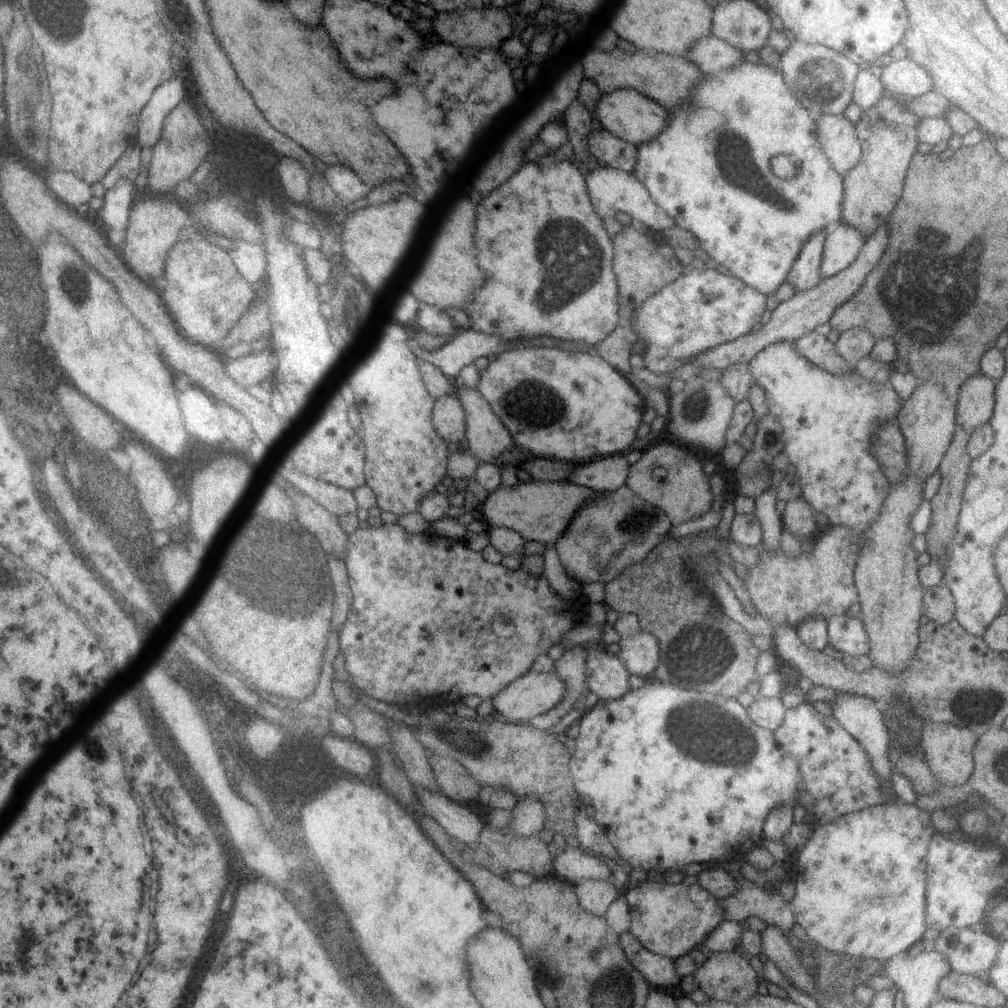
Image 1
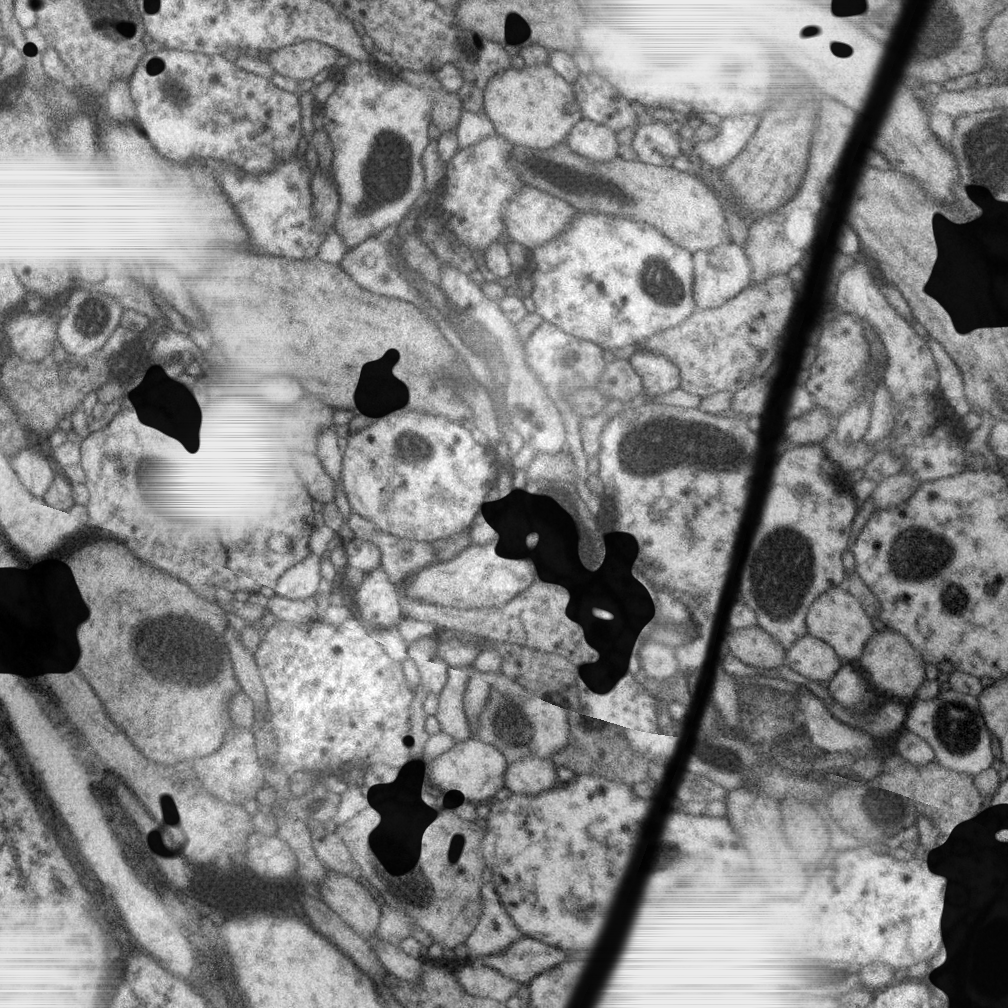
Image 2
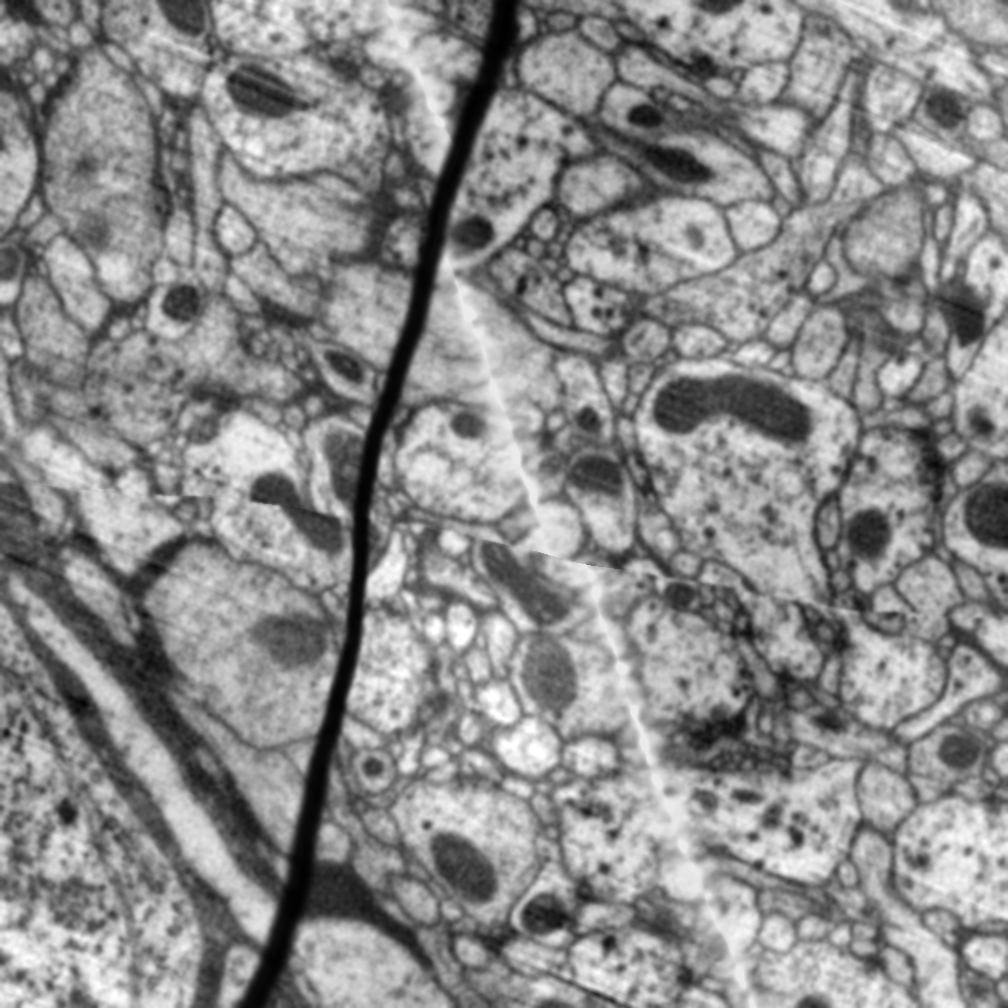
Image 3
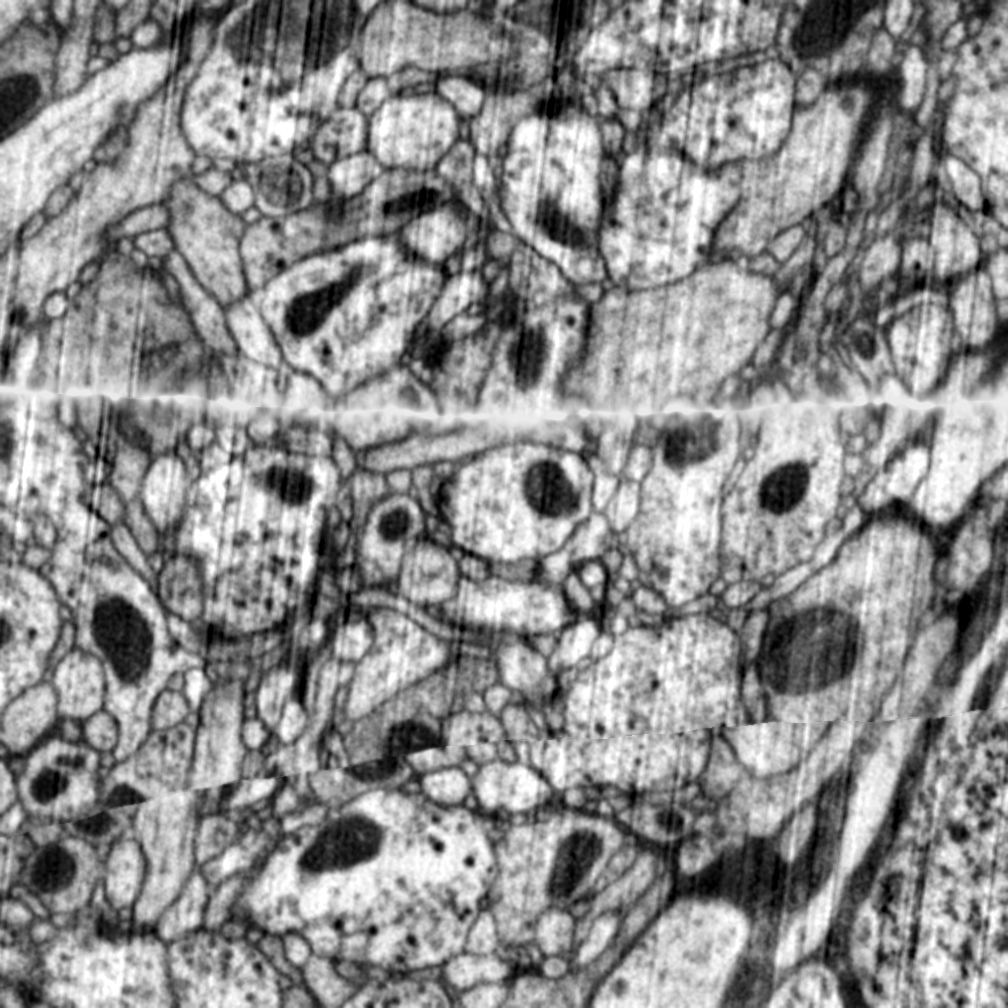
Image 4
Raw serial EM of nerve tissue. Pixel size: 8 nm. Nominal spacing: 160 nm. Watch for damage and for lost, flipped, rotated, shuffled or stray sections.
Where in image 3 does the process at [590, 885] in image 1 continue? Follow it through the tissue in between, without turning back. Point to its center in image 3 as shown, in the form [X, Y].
[531, 958]

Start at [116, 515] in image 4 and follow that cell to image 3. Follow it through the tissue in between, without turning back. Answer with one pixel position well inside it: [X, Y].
[935, 382]

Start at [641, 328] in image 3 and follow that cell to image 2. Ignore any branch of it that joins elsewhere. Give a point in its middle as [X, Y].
[620, 383]

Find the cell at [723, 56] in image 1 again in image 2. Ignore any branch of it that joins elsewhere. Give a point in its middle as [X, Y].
[588, 139]

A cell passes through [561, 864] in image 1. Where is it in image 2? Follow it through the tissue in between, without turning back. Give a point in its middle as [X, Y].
[531, 955]

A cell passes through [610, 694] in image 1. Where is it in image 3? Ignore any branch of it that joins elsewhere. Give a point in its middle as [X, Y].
[593, 756]

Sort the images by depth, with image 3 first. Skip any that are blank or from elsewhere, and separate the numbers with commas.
3, 2, 4, 1

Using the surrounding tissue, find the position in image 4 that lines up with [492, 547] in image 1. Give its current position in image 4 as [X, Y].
[600, 635]

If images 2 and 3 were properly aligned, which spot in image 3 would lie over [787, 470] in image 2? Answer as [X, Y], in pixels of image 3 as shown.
[887, 435]

